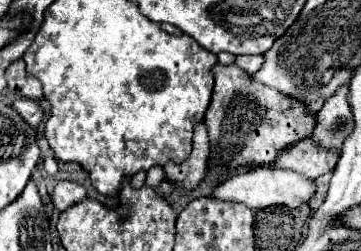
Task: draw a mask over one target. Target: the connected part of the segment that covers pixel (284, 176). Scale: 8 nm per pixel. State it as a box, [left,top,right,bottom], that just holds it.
[214,168,316,210]

